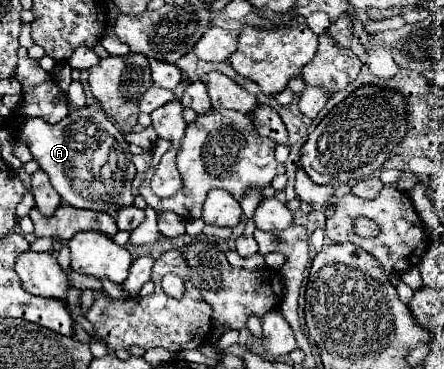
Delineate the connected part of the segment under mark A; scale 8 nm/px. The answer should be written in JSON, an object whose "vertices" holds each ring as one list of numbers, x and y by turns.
{"vertices":[[100,106,76,108,58,124,50,124,42,118,28,118,16,126,16,138,30,148,34,160,46,170,64,204,116,216,120,206,130,206,134,202,130,186,136,168,132,164,130,144]]}

